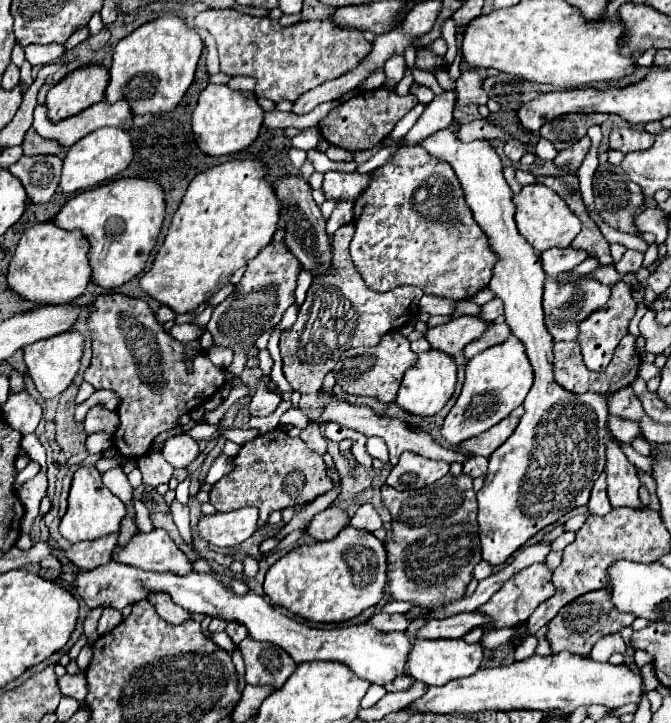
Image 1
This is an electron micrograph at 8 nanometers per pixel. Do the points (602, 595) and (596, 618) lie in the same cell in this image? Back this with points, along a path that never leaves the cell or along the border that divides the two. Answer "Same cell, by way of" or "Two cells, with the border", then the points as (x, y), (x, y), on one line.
Same cell, by way of (595, 607)

